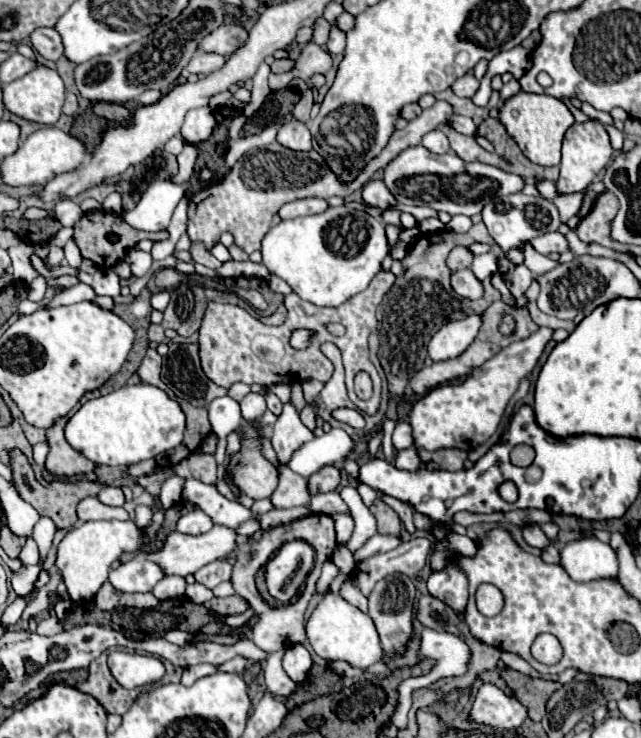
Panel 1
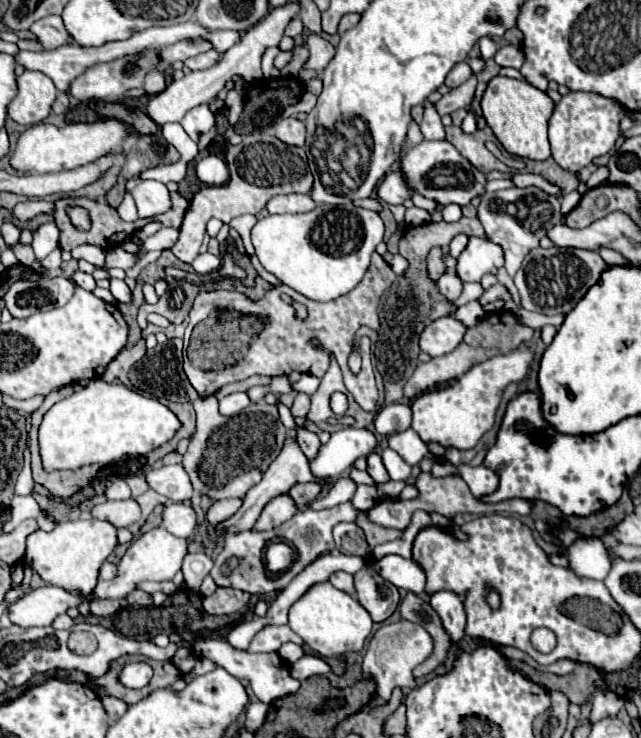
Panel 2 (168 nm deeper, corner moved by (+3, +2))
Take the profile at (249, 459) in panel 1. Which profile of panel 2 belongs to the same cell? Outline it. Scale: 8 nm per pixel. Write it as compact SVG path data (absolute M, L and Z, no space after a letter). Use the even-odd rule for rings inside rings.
M203 397L193 401L193 409L197 413L197 429L183 455L183 469L187 471L193 489L213 501L243 497L257 481L261 481L265 469L279 455L287 437L287 427L281 423L277 407L261 401L251 403L235 417L223 417L217 409L217 399Z

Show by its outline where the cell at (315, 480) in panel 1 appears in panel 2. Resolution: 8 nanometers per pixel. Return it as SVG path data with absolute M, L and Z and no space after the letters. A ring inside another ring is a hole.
M301 483L301 485L295 485L293 489L289 489L289 495L295 501L297 509L303 509L319 495L319 491L321 491L321 485L317 485L317 483Z

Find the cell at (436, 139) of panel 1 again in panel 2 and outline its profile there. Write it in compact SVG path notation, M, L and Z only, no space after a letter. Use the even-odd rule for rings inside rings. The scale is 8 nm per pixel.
M433 103L425 105L425 115L423 115L423 121L419 123L419 127L421 127L421 133L425 139L445 139L445 127L443 127L441 117Z

